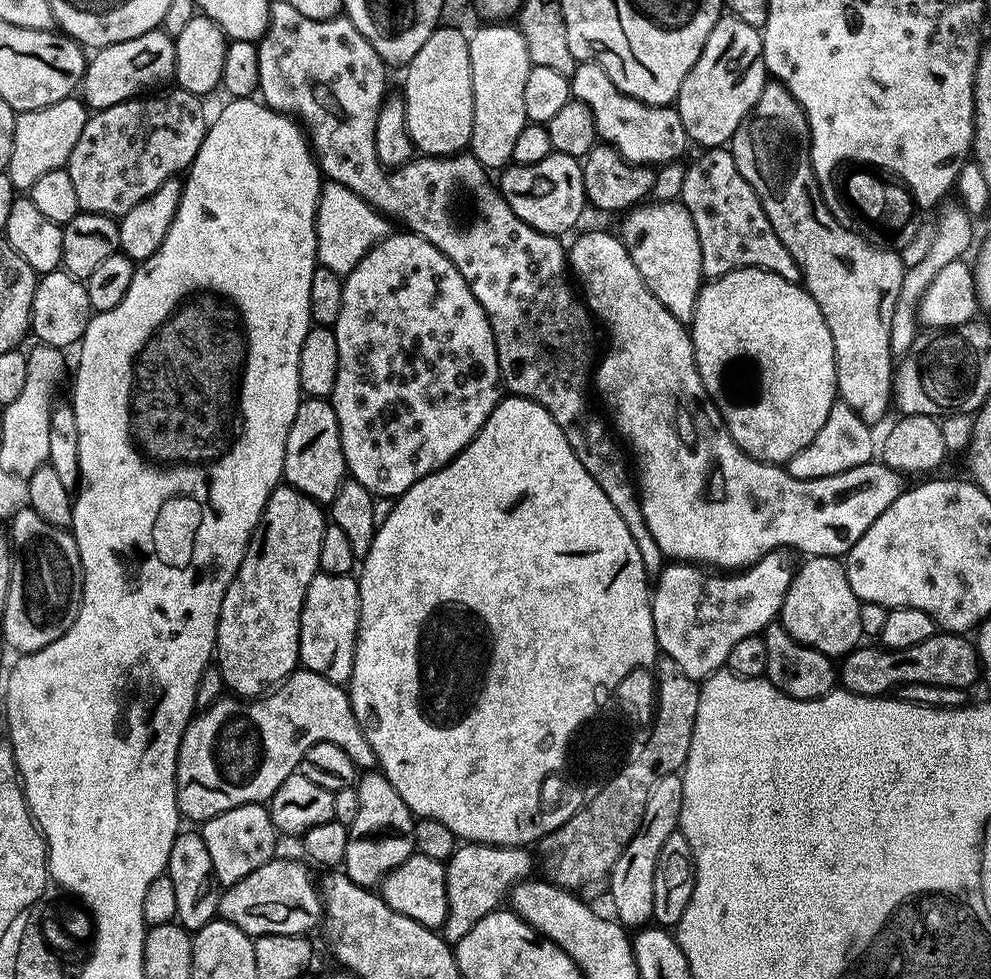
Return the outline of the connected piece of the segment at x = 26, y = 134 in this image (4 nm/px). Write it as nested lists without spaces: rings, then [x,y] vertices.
[[[75,95],[54,102],[54,106],[42,106],[42,110],[19,113],[14,126],[14,146],[6,169],[14,187],[17,190],[30,189],[38,178],[50,174],[50,170],[65,167],[78,138],[82,138],[82,126],[86,126],[89,115],[88,105]]]

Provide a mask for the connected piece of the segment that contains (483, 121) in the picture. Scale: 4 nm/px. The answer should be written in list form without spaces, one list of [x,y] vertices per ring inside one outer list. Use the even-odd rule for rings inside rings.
[[[488,22],[476,33],[468,36],[470,46],[470,70],[474,78],[474,130],[470,155],[478,158],[478,162],[485,170],[500,170],[511,161],[514,154],[514,141],[518,134],[530,123],[526,114],[526,78],[532,69],[530,50],[526,50],[526,38],[520,32],[519,27],[512,22]]]

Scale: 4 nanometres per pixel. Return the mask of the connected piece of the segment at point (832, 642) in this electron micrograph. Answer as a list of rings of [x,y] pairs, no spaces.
[[[810,556],[803,561],[805,564],[795,569],[790,590],[780,607],[779,623],[795,640],[818,650],[833,658],[843,658],[854,649],[861,647],[864,631],[860,617],[861,601],[850,590],[848,576],[844,572],[844,564],[835,556]]]

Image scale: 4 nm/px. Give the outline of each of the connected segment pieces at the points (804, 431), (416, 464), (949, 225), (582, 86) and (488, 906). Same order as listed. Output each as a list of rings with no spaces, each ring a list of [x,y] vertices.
[[[739,268],[717,280],[708,280],[700,285],[696,309],[692,315],[690,335],[692,349],[696,355],[696,369],[708,392],[708,399],[715,404],[716,409],[720,412],[720,417],[724,420],[724,425],[734,438],[734,442],[747,456],[763,460],[766,464],[784,466],[787,465],[790,458],[794,458],[794,454],[798,454],[798,450],[802,450],[806,446],[810,446],[810,442],[814,442],[818,430],[822,430],[822,422],[826,422],[826,418],[830,414],[832,405],[837,403],[838,393],[836,390],[834,338],[830,338],[830,326],[826,326],[826,318],[822,318],[822,310],[818,310],[818,302],[814,302],[814,298],[810,298],[810,294],[804,287],[761,268]]]
[[[396,231],[376,244],[360,259],[358,266],[354,266],[352,273],[343,277],[342,314],[338,314],[338,322],[334,325],[338,338],[338,378],[334,382],[330,403],[338,418],[342,454],[348,467],[347,475],[362,482],[362,486],[366,486],[366,490],[370,490],[377,498],[399,498],[403,492],[410,490],[410,486],[414,486],[414,482],[426,478],[450,463],[476,437],[478,430],[482,430],[486,418],[490,418],[490,414],[502,399],[502,381],[492,327],[486,310],[482,310],[478,298],[474,298],[466,278],[458,274],[458,266],[454,266],[454,262],[450,262],[450,258],[446,258],[446,254],[438,250],[438,246],[426,242],[426,238],[417,236],[415,232]]]
[[[943,201],[936,214],[936,226],[934,224],[931,242],[926,257],[910,268],[906,268],[903,274],[902,286],[899,288],[899,298],[894,310],[894,318],[891,319],[891,348],[895,355],[905,355],[918,335],[918,307],[922,294],[929,288],[930,282],[947,263],[963,259],[974,238],[973,217],[965,210],[959,201]]]
[[[587,62],[577,63],[572,81],[572,94],[575,99],[590,106],[590,114],[594,114],[594,126],[597,137],[608,144],[622,158],[631,164],[647,164],[663,166],[679,161],[680,155],[690,148],[686,134],[686,126],[682,126],[682,118],[676,113],[675,107],[662,104],[647,104],[638,98],[630,98],[602,70],[602,66]]]
[[[461,843],[456,853],[446,862],[446,896],[448,898],[448,914],[442,929],[442,935],[449,944],[455,945],[486,914],[497,911],[500,904],[509,899],[512,887],[529,879],[532,872],[532,856],[527,847],[501,848],[499,844]]]

